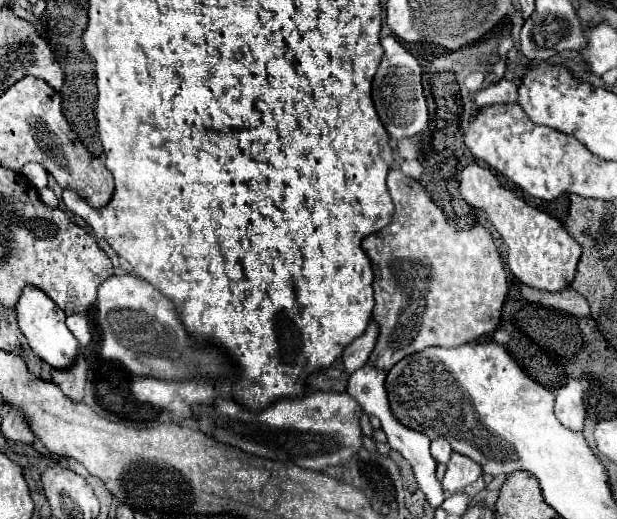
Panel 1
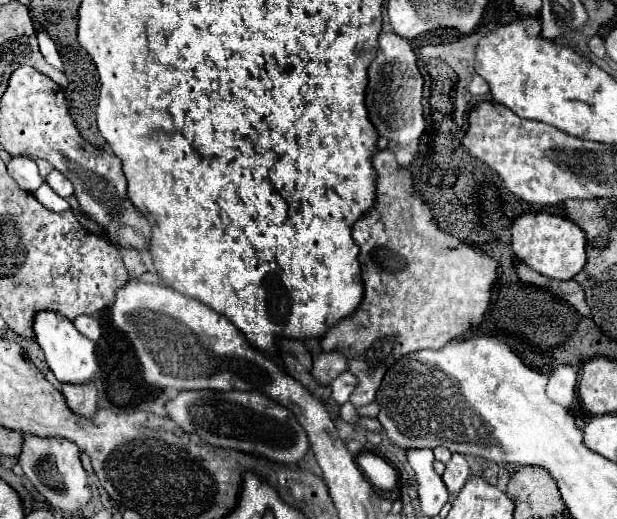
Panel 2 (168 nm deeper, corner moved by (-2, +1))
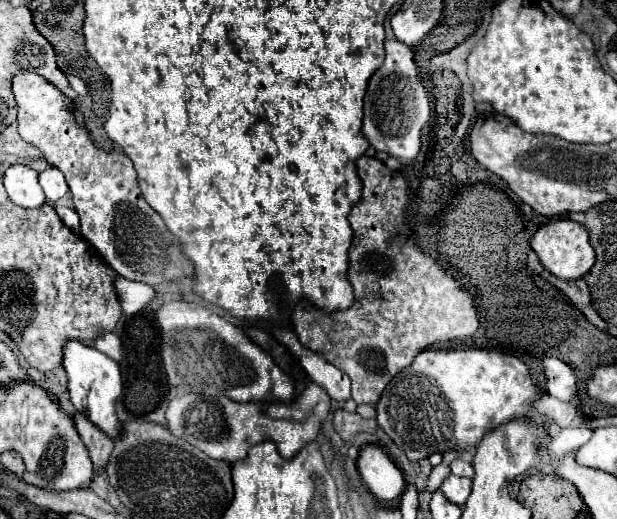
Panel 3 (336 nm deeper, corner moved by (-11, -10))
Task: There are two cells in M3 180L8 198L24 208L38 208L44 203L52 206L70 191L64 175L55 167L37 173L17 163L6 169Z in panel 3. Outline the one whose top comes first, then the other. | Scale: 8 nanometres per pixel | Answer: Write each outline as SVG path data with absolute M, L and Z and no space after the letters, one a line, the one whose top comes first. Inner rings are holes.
M21 163L11 165L3 173L8 198L24 208L38 208L46 202L45 193L39 183L39 173Z
M50 167L50 169L39 173L39 183L45 193L46 202L51 206L70 191L64 175L55 167Z

